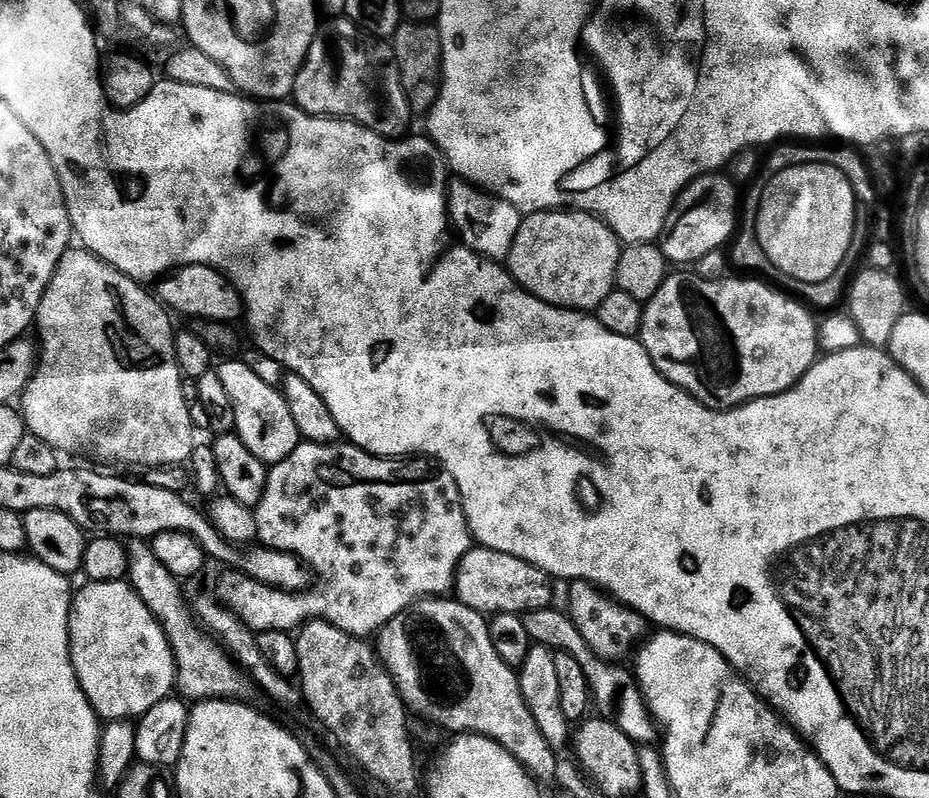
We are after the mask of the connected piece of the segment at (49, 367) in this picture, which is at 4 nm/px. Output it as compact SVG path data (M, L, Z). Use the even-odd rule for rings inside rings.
M80 246L69 247L68 253L58 262L54 278L38 306L38 314L34 325L40 331L38 339L39 363L31 382L26 386L18 408L24 418L24 427L31 435L42 438L42 442L61 453L93 452L106 460L117 460L120 464L145 464L148 468L160 468L163 464L180 464L191 461L194 441L192 441L192 412L188 409L188 400L184 397L184 384L180 367L176 361L174 342L177 329L172 328L173 317L169 309L160 303L151 291L148 292L143 283L132 280L118 269L111 268L105 260L99 260L92 252Z

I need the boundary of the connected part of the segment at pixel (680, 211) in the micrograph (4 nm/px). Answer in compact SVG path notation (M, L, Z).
M724 174L699 176L688 183L672 203L658 247L669 265L694 266L699 260L706 258L710 250L723 249L735 237L737 231L738 196L736 200L735 186L724 177Z

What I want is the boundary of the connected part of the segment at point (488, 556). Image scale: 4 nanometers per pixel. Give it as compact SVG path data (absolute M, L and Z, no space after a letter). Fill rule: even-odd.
M473 546L468 549L456 571L454 596L475 612L525 614L541 611L553 603L551 583L553 584L553 581L547 572L530 562L522 562L522 558L514 558L498 550Z

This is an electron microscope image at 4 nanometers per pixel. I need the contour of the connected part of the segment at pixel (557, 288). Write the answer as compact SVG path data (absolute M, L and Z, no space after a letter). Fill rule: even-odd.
M553 210L525 215L514 238L506 267L508 273L530 294L555 308L571 308L573 312L591 313L616 288L616 267L622 251L619 238L591 212Z

